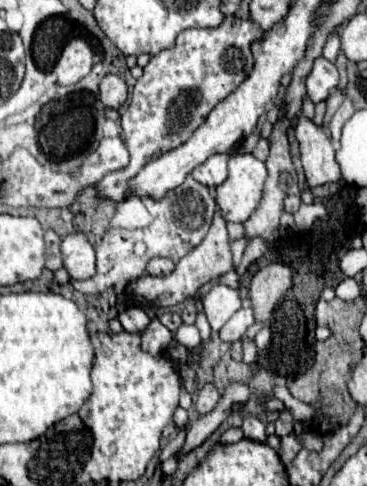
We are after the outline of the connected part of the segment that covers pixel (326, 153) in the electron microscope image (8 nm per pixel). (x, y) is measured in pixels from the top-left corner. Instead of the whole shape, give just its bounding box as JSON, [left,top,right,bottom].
[296,116,340,188]

